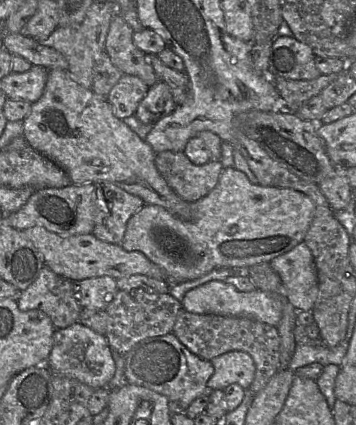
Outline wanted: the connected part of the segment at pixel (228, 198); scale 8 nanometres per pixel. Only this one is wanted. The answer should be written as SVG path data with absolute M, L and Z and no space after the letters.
M227 167L216 187L206 196L191 202L192 218L182 220L158 205L145 204L128 221L120 246L126 251L139 251L161 267L169 284L196 279L219 268L249 268L293 249L304 241L312 222L315 205L310 197L291 188L252 184L244 172Z

